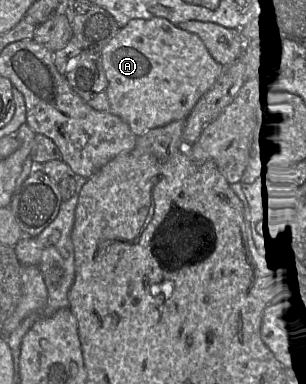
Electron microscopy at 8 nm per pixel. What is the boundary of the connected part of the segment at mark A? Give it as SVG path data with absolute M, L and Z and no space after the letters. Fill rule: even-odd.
M132 19L99 52L108 80L105 93L109 112L126 122L137 137L148 130L186 119L198 100L214 85L223 66L210 55L202 40L167 19Z

